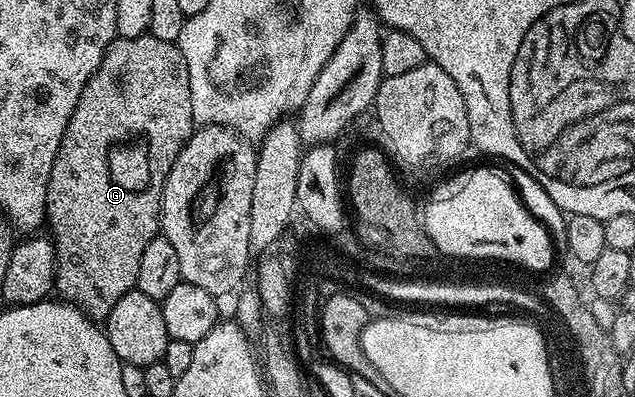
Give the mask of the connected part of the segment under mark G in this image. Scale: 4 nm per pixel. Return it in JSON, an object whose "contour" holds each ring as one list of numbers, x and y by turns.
{"contour":[[148,33,130,39,120,37,114,39,112,45,105,50,105,56,99,69,95,69,95,73,87,81,87,85,79,97,79,105,75,105,75,113,71,113,67,133,63,133,63,141,59,145,59,153,55,153,55,165,51,165,51,177,47,185,47,201,45,202,47,231,53,240,53,247,57,251,55,291,64,302,78,307,84,315,88,315,94,321,104,321,111,313,111,309,115,309,119,297,123,297,128,291,136,288,139,277,139,260,143,258,143,249,147,249,149,242,162,230,161,196,165,182,168,174,171,173,176,157,179,156,180,151,194,132,195,124,191,109,191,85,187,73,187,61,176,43,159,41,159,37]]}

